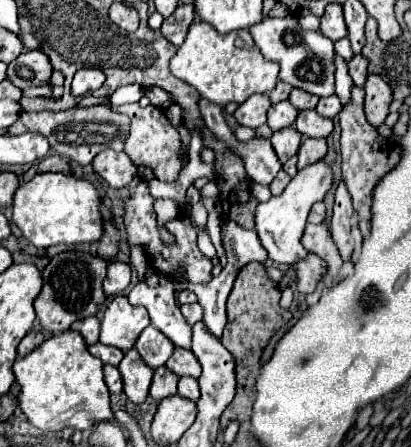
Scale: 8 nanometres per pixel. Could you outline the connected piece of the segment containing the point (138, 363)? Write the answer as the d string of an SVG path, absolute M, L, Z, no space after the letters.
M132 348L124 354L124 360L118 364L118 370L122 374L124 392L126 392L128 400L132 400L134 404L142 404L148 396L154 370L148 368L148 364L144 364L144 360L136 352L136 348Z

